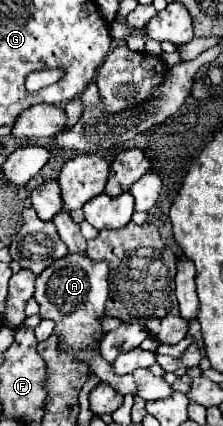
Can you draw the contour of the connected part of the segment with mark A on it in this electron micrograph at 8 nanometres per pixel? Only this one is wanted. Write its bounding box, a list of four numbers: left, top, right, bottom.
[33,254,137,396]

